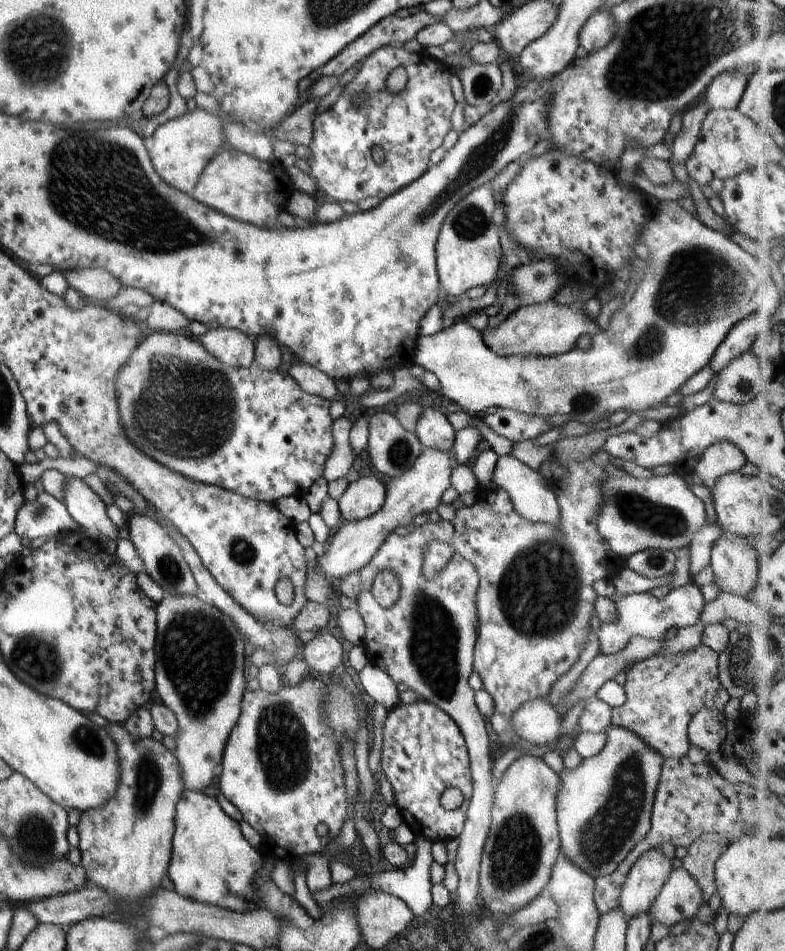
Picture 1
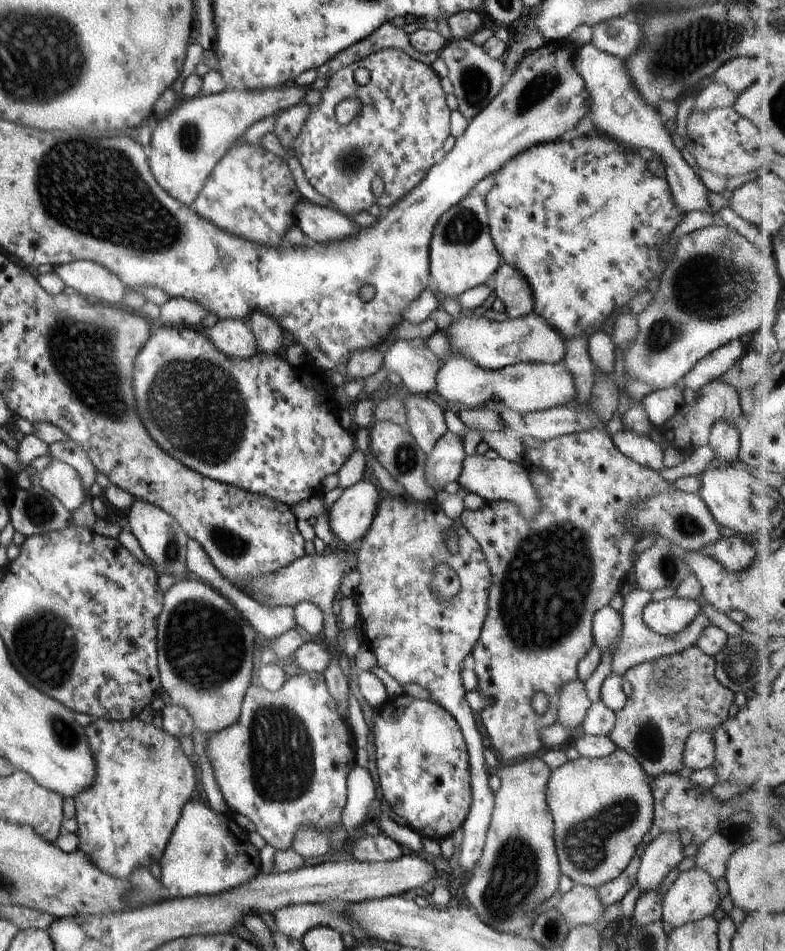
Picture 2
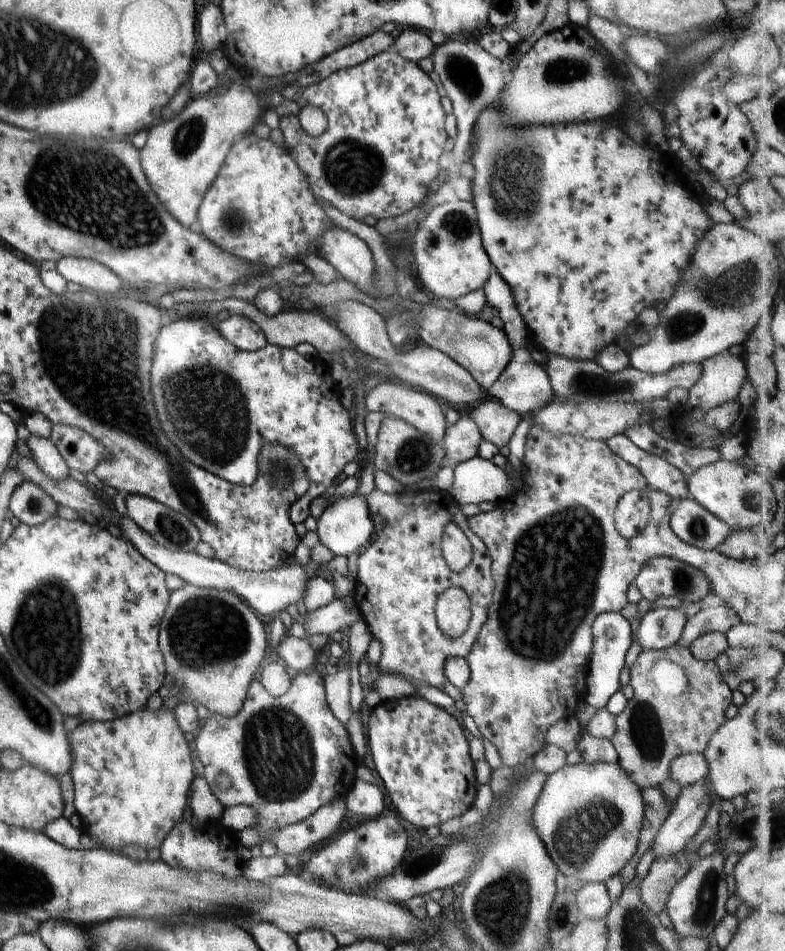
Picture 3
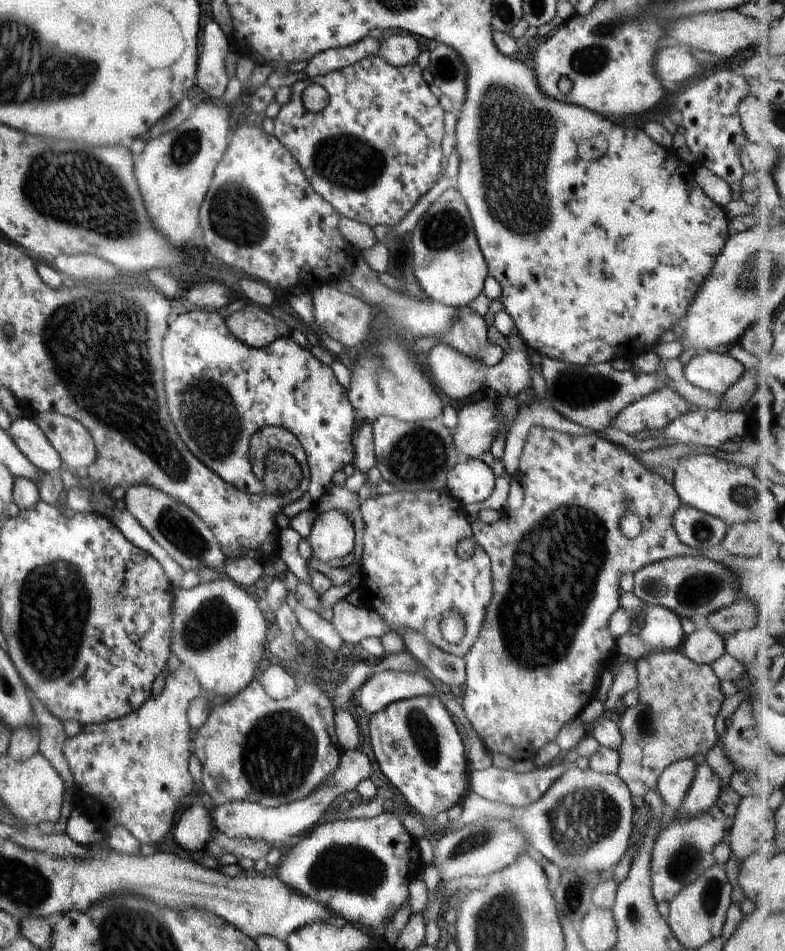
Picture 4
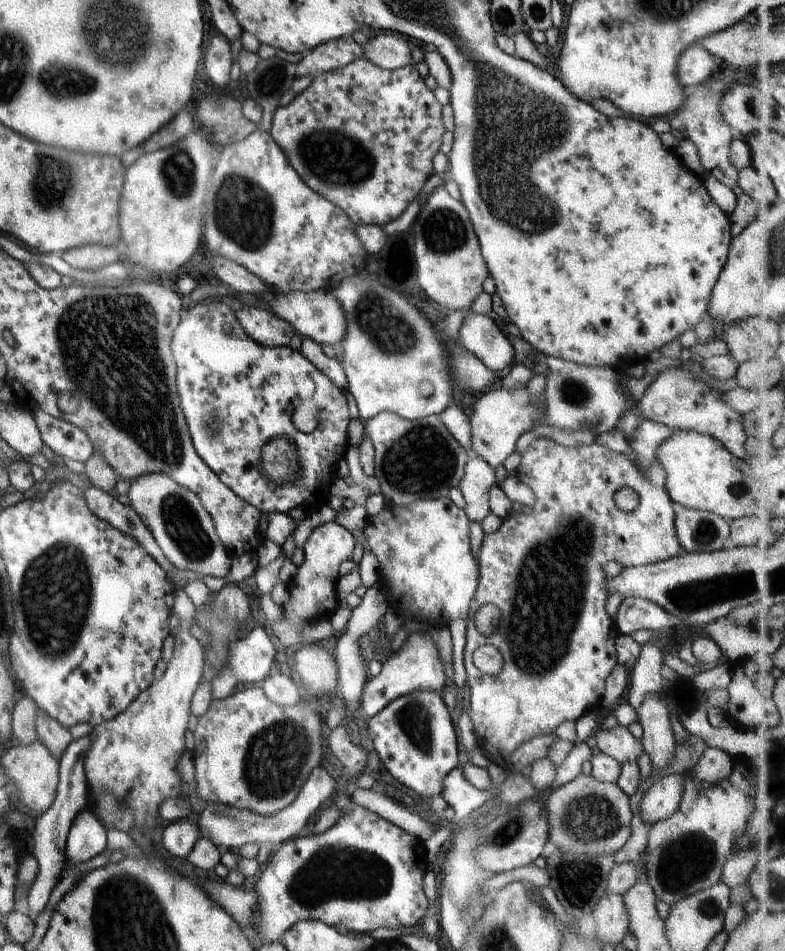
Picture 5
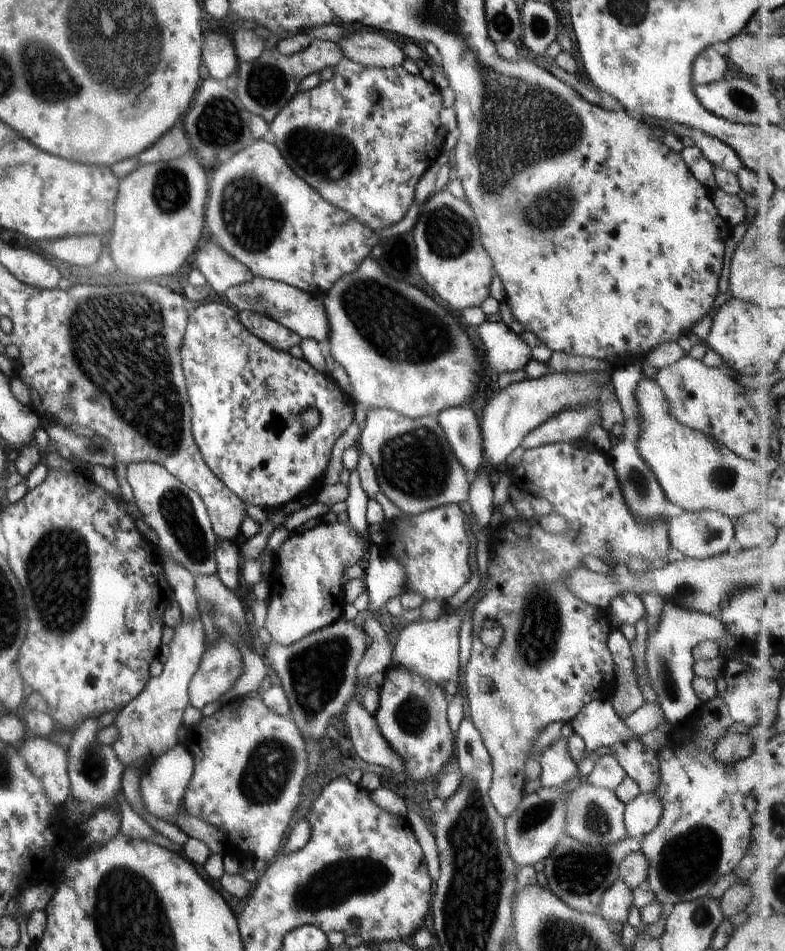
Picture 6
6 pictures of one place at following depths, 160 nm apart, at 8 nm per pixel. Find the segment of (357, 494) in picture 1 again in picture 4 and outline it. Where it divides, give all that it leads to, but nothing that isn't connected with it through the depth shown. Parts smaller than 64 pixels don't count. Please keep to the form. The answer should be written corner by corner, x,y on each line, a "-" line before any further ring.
333,510
319,513
306,540
310,543
313,558
328,564
334,558
344,558
353,552
359,534
343,511

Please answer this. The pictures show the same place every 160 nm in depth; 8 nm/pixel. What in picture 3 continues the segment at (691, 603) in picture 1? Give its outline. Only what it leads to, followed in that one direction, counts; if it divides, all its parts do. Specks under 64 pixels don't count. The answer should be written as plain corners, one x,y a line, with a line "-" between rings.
660,607
650,609
640,619
632,638
642,651
657,651
675,646
688,624
684,610

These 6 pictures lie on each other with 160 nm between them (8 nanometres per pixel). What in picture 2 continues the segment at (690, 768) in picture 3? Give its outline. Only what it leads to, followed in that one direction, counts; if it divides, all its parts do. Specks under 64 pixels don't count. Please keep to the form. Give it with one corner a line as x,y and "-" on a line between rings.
694,731
686,739
683,763
691,771
710,768
715,757
712,731

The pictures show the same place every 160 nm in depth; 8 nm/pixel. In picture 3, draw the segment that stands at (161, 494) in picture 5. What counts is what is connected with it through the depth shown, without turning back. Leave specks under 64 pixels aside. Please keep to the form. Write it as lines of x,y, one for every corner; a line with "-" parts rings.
125,494
127,516
172,552
194,553
200,531
183,514
141,494

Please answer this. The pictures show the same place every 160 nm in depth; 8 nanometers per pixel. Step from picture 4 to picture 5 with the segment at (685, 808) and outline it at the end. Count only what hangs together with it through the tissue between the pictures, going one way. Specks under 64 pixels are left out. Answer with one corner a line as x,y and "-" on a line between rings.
707,747
689,774
698,784
716,786
730,776
735,763
737,761
730,754
724,753
724,750

